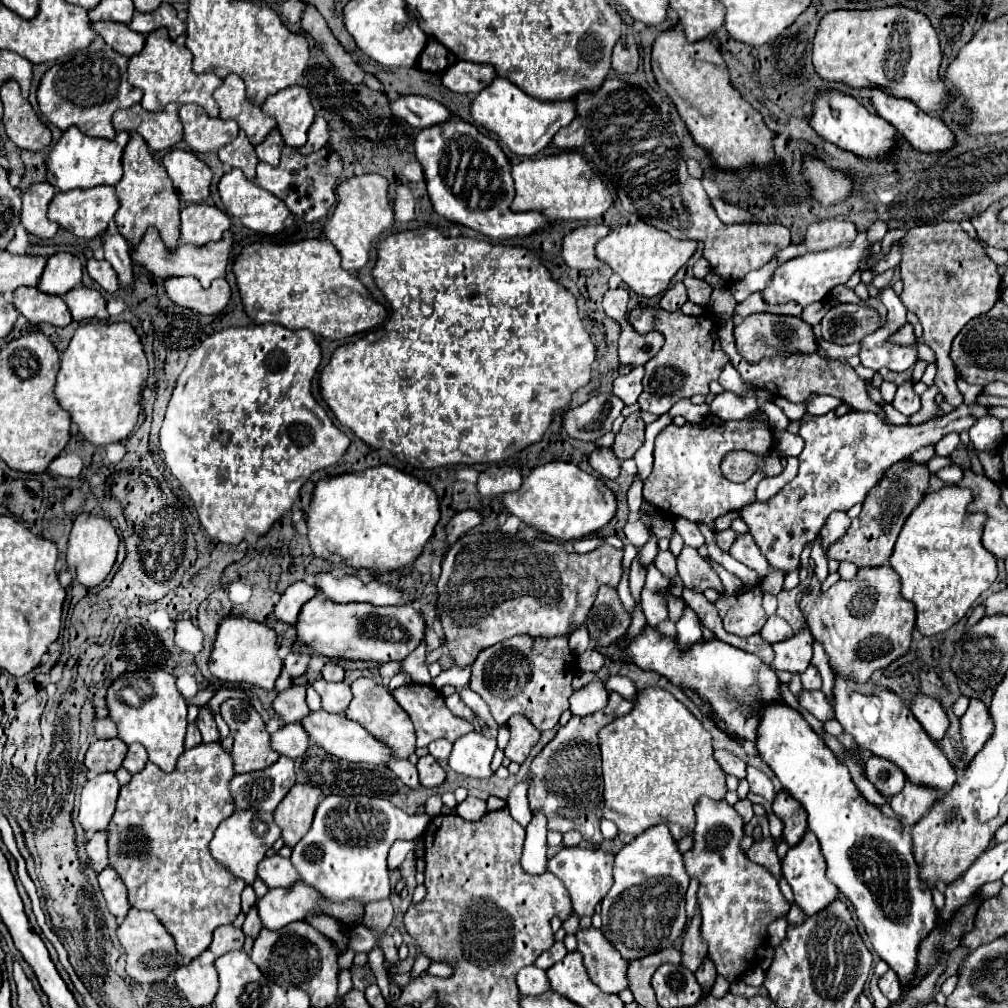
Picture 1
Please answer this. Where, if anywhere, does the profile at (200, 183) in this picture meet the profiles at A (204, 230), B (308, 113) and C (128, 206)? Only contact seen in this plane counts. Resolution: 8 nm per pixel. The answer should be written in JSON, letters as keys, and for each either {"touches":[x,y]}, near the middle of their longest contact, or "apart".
{"A":{"touches":[194,203]},"B":"apart","C":{"touches":[172,182]}}

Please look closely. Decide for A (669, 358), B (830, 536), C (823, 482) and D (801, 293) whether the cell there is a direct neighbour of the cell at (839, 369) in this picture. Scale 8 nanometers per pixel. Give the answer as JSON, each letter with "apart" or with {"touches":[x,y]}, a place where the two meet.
{"A":{"touches":[720,341]},"B":"apart","C":{"touches":[873,412]},"D":"apart"}

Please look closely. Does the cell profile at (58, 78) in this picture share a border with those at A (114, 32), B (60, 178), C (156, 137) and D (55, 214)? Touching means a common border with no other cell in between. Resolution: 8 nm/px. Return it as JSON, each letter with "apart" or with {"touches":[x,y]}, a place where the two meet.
{"A":{"touches":[117,51]},"B":{"touches":[90,135]},"C":{"touches":[120,109]},"D":"apart"}

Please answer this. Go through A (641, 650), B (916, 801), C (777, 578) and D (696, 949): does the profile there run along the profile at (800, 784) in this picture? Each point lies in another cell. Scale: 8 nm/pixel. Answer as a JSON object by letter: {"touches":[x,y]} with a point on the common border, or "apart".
{"A":{"touches":[761,713]},"B":{"touches":[901,823]},"C":"apart","D":"apart"}

